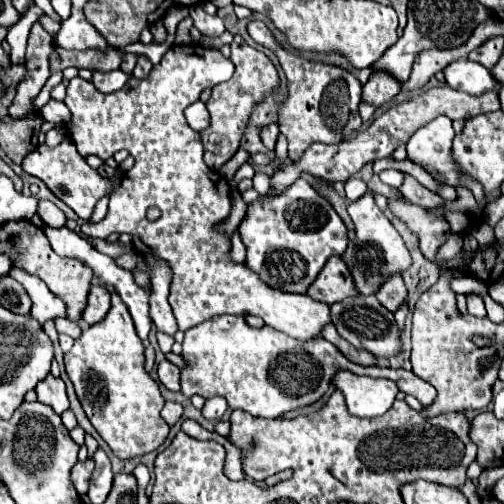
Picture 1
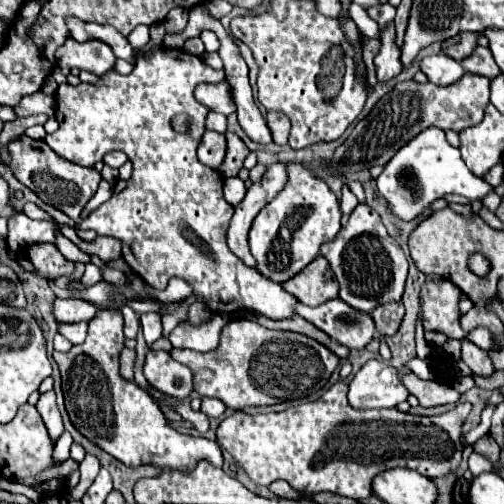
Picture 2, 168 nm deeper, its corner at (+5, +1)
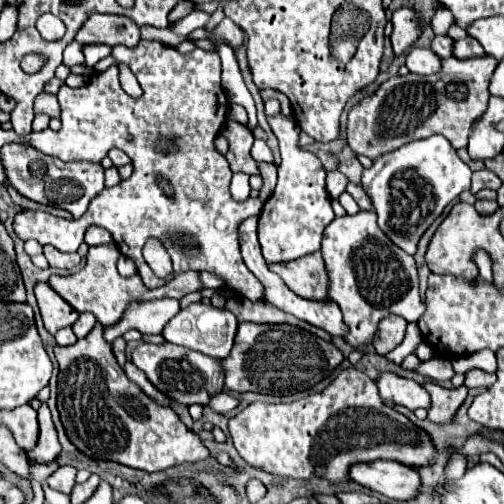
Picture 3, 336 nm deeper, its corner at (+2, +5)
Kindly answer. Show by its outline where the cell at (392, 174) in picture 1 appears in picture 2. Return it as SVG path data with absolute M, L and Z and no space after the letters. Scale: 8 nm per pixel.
M427 127L419 133L419 137L413 137L407 145L403 145L377 177L377 189L389 205L389 213L403 221L415 219L421 211L427 209L431 201L447 193L463 195L469 201L477 201L493 191L493 187L485 179L475 177L467 169L467 165L461 161L459 149L449 145L449 141L445 139L445 131L439 127Z

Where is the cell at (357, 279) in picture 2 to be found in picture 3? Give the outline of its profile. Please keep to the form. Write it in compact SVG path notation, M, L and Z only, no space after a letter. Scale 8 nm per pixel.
M372 211L336 217L322 239L322 257L328 275L328 295L324 301L336 303L344 315L348 335L344 341L352 347L374 343L378 323L388 315L400 315L408 323L424 315L424 301L418 291L418 269L414 257L398 249L378 229Z

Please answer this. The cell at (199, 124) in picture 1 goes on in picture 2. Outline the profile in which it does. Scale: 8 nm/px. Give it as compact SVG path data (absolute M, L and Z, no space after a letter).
M209 111L209 113L207 113L207 117L205 117L205 127L207 127L207 129L213 129L213 131L221 131L221 133L225 133L227 117L225 117L225 115L221 115L221 113Z

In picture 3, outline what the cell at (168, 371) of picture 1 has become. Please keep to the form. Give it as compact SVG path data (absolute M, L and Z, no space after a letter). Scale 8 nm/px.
M140 343L132 351L132 363L144 371L148 381L164 393L168 399L180 403L180 405L202 405L206 407L210 403L210 397L216 393L224 391L224 369L218 359L206 357L202 353L196 353L186 347L178 347L174 343L162 343L162 345L152 345L152 343Z

